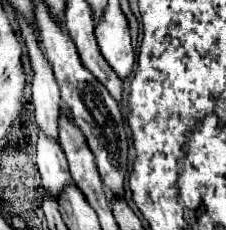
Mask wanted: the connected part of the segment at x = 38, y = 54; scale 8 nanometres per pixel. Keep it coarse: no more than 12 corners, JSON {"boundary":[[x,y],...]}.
{"boundary":[[19,18],[33,66],[39,130],[57,140],[61,96],[35,30]]}

